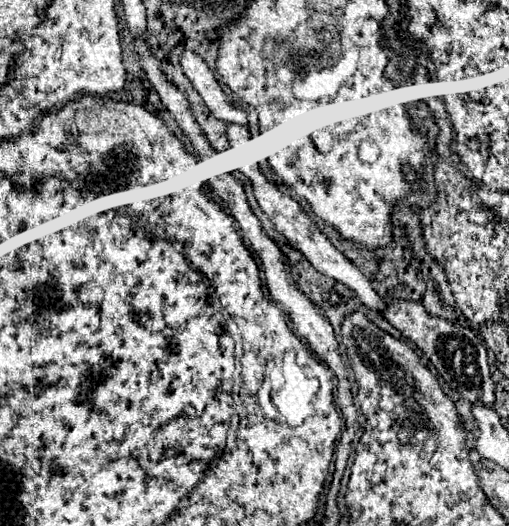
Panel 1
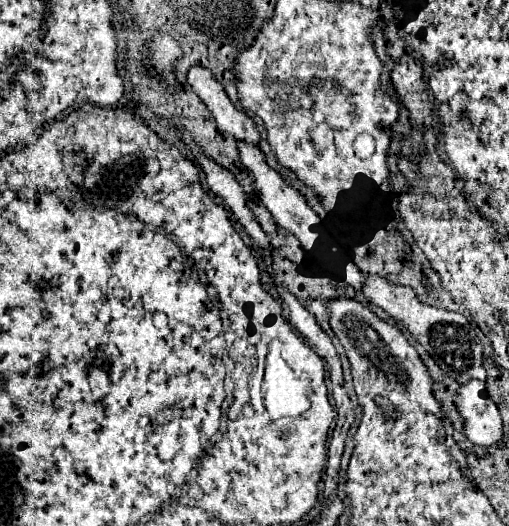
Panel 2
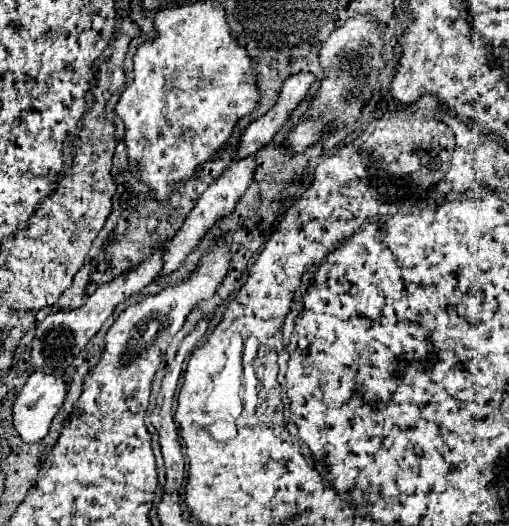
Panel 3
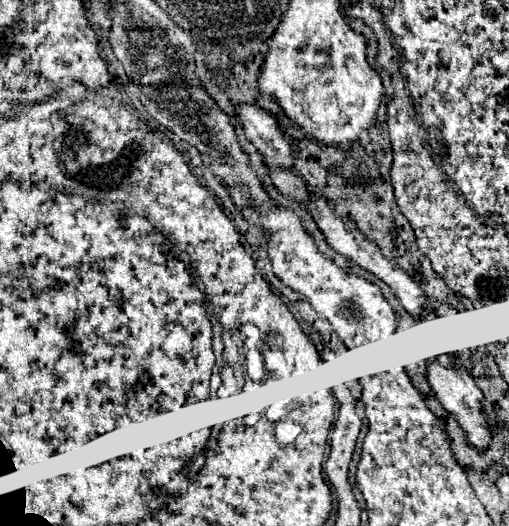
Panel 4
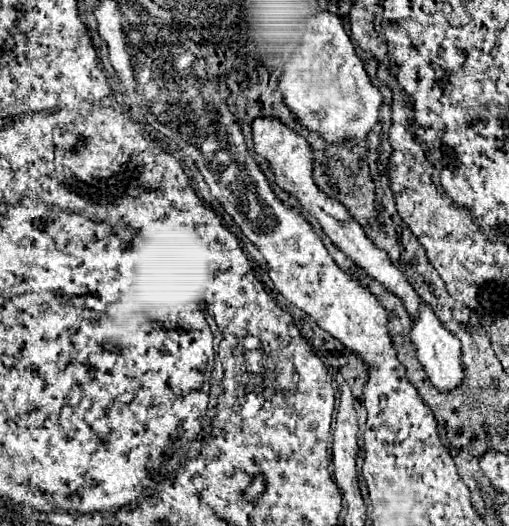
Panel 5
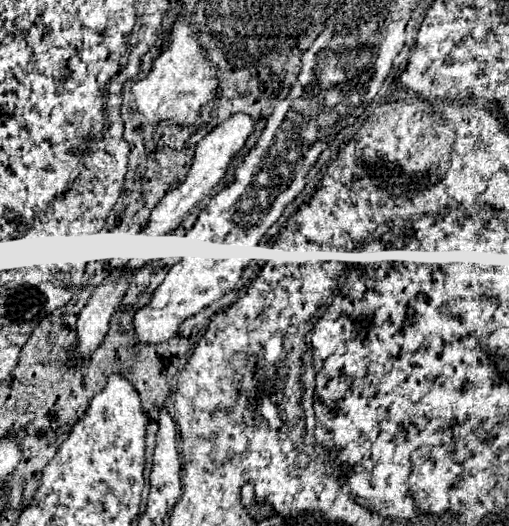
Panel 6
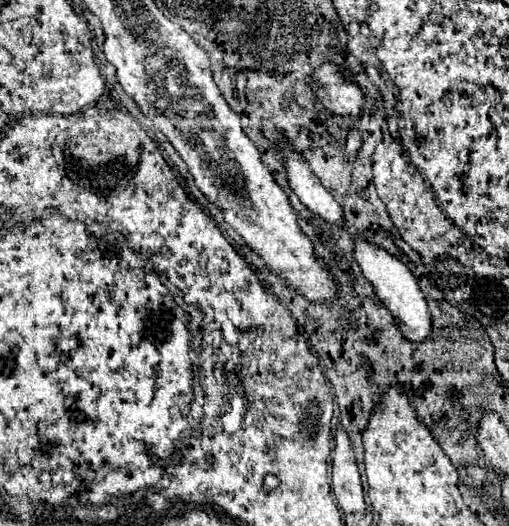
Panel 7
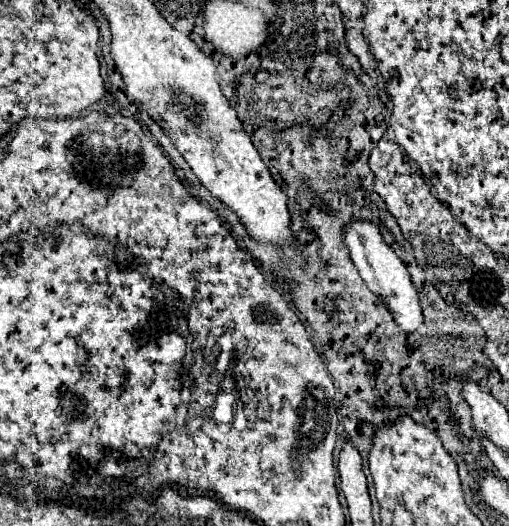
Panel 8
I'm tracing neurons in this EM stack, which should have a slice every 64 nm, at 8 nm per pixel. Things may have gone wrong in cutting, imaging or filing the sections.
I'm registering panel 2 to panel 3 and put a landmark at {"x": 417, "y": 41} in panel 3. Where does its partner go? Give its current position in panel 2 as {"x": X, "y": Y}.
{"x": 91, "y": 41}

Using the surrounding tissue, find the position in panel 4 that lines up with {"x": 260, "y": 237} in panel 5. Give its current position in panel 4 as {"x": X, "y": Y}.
{"x": 257, "y": 228}

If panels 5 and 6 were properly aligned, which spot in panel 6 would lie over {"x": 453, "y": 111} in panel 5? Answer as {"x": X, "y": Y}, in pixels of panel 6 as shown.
{"x": 55, "y": 101}

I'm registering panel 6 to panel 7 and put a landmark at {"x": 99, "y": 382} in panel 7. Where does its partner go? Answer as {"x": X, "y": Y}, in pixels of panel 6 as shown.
{"x": 409, "y": 387}

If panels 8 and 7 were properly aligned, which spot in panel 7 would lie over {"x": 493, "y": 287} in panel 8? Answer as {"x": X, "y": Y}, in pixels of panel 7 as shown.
{"x": 496, "y": 292}

